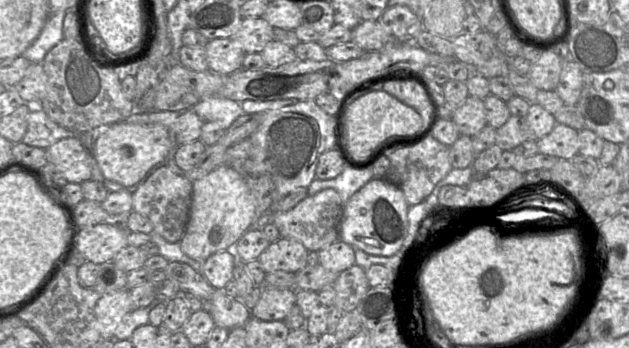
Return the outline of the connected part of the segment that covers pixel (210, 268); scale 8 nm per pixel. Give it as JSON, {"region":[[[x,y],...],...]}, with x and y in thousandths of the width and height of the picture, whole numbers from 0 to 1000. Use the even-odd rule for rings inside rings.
{"region":[[[364,710],[321,753],[321,790],[340,830],[355,833],[370,802],[374,753],[370,710]]]}

